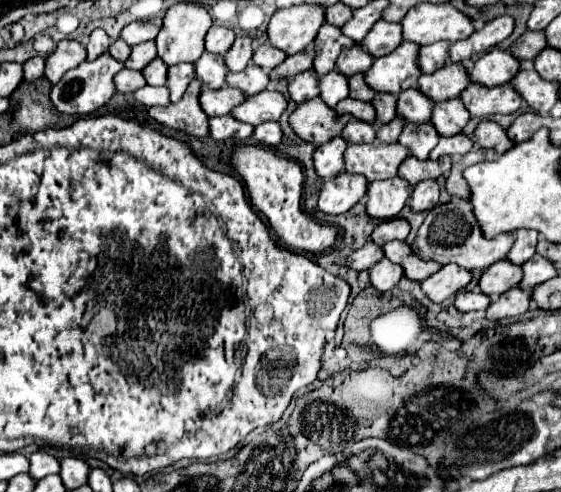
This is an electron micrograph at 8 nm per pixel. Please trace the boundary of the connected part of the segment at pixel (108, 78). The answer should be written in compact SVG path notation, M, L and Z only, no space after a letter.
M108 53L100 55L94 61L82 61L76 69L70 69L60 79L60 83L52 85L50 101L54 103L54 107L60 113L68 113L68 115L90 115L96 109L100 109L102 105L106 105L108 99L114 95L114 91L116 91L114 89L114 75L120 69L124 69L124 63L118 63Z

